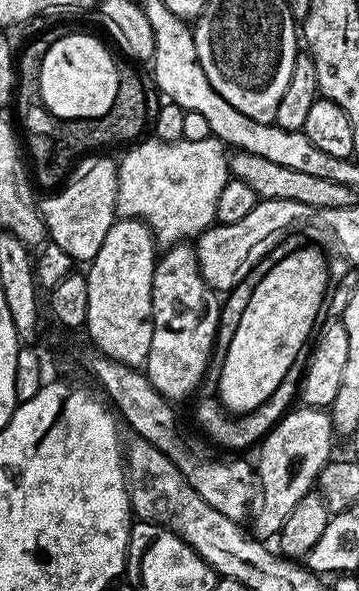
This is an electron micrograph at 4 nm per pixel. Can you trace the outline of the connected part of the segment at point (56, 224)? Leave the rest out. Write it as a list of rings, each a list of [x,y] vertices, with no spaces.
[[[107,156],[96,157],[92,166],[85,167],[75,179],[72,177],[66,185],[56,189],[52,198],[39,202],[43,223],[47,226],[47,238],[56,242],[76,263],[90,264],[95,259],[97,252],[101,252],[101,244],[105,244],[105,236],[109,236],[109,228],[117,221],[115,201],[119,168],[115,158],[103,157]]]

